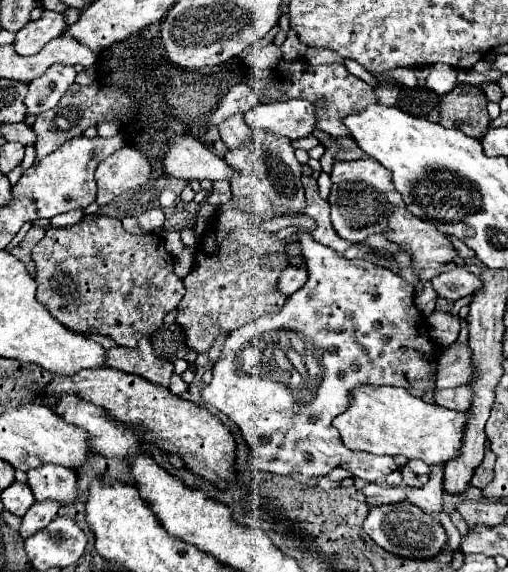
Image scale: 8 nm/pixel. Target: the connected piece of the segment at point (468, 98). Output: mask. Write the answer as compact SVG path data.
M457 85L453 91L445 93L441 99L441 121L443 127L455 127L467 133L469 137L479 137L479 129L485 127L489 131L489 115L487 115L487 99L479 87L473 85Z

